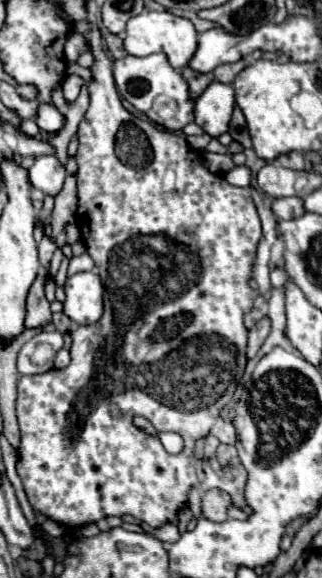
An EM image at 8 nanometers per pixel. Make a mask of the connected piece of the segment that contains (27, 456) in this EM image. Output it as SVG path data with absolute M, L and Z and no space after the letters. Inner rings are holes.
M89 21L89 31L85 33L89 51L93 53L93 65L91 65L91 81L87 83L89 91L89 109L79 123L79 149L77 149L77 189L79 189L79 203L77 203L77 225L81 231L81 241L87 247L87 253L97 265L97 273L101 277L101 283L105 287L105 313L97 323L91 325L77 325L71 329L73 345L71 345L71 363L63 369L53 369L43 375L29 375L21 377L17 383L17 417L19 417L19 429L21 429L21 445L17 449L19 461L17 461L17 473L23 481L25 493L29 497L29 503L35 511L45 513L49 519L65 525L65 527L81 527L87 523L95 523L103 517L115 515L133 515L139 521L145 521L151 527L161 527L163 523L177 521L177 511L187 505L187 491L189 487L197 485L197 469L195 469L195 441L205 437L209 429L213 427L217 415L221 409L231 401L233 391L243 375L245 369L245 347L247 347L247 329L243 325L245 313L253 309L253 301L257 297L257 289L249 285L251 265L255 259L257 243L261 239L261 221L255 209L255 203L251 199L251 187L233 187L223 177L213 175L203 165L203 159L193 147L185 141L185 137L177 137L167 131L159 131L153 123L141 121L135 115L131 115L115 89L113 83L113 61L107 57L103 49L101 31L95 21ZM127 301L127 319L117 319L117 309L125 305ZM143 415L147 417L157 431L175 431L183 437L185 447L177 455L169 455L161 441L157 437L143 435L135 425L133 417Z

